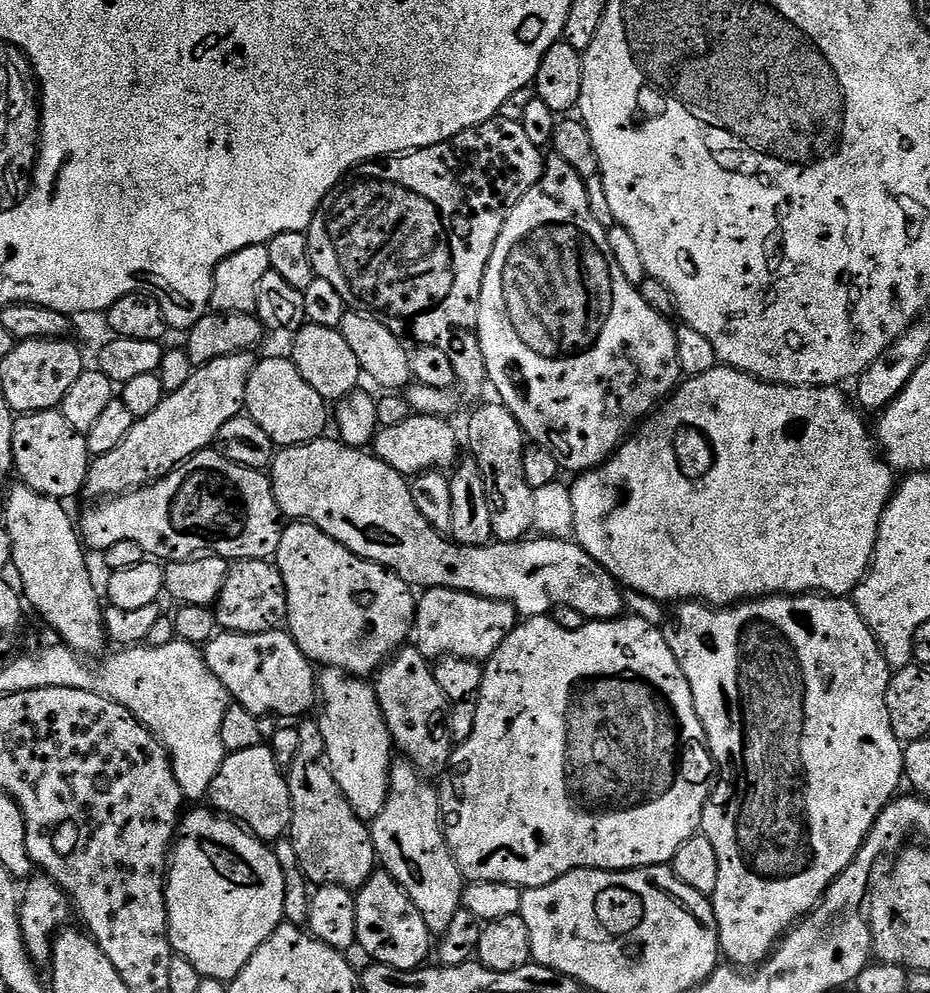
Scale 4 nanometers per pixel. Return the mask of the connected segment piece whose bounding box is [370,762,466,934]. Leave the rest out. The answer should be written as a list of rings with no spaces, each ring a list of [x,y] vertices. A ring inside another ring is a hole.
[[[393,763],[392,773],[388,775],[386,806],[382,806],[382,814],[378,814],[378,818],[371,821],[370,827],[376,859],[382,865],[383,871],[389,872],[402,885],[410,902],[418,906],[418,914],[422,914],[422,919],[426,921],[428,929],[433,934],[443,934],[446,926],[450,926],[450,921],[454,918],[456,911],[462,907],[462,893],[466,887],[466,881],[448,850],[440,818],[440,797],[437,789],[431,788],[428,784],[431,783],[411,764]]]

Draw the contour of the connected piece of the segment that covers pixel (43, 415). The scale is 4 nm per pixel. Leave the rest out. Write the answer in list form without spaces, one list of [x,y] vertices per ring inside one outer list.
[[[59,410],[25,412],[17,415],[14,426],[14,472],[30,490],[61,502],[80,496],[88,477],[88,437],[74,430]]]

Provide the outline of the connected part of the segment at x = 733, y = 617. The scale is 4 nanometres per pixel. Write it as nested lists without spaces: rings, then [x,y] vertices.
[[[823,594],[765,596],[754,600],[746,600],[731,606],[709,606],[699,602],[680,602],[673,608],[676,609],[674,609],[673,612],[671,609],[670,615],[662,625],[662,631],[666,642],[670,646],[670,650],[674,650],[674,658],[678,658],[678,666],[682,666],[682,674],[686,678],[686,682],[690,682],[690,690],[694,694],[694,710],[698,714],[698,718],[704,727],[704,738],[708,750],[712,754],[715,772],[714,787],[709,791],[708,800],[704,803],[704,817],[702,818],[700,826],[702,834],[706,838],[710,838],[710,843],[714,846],[714,854],[718,854],[718,886],[710,899],[712,909],[714,910],[716,925],[718,926],[718,934],[720,935],[720,950],[723,959],[727,961],[729,965],[741,970],[752,970],[763,964],[764,961],[772,955],[776,945],[780,943],[784,933],[787,932],[789,928],[793,927],[801,918],[807,916],[808,913],[819,904],[822,897],[826,894],[826,890],[834,882],[834,878],[838,874],[842,874],[842,870],[846,870],[846,866],[850,866],[850,862],[858,854],[858,850],[870,834],[870,830],[874,826],[878,814],[891,802],[897,793],[901,791],[901,789],[899,790],[900,784],[902,785],[902,781],[904,780],[904,748],[902,747],[902,741],[894,734],[894,726],[890,722],[890,710],[888,709],[888,684],[893,678],[893,673],[888,667],[886,658],[882,654],[882,650],[878,646],[874,634],[866,626],[862,614],[858,614],[856,605],[848,598],[826,596]]]

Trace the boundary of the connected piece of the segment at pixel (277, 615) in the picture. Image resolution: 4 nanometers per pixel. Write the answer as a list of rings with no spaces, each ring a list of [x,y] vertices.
[[[238,560],[229,567],[228,577],[214,605],[217,625],[226,632],[271,632],[285,623],[288,615],[282,574],[267,560]]]

